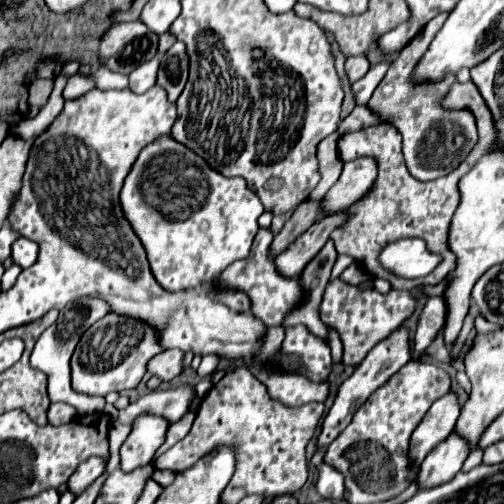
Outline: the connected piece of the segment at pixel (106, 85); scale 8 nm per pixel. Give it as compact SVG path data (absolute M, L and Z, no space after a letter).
M103 66L93 74L93 82L95 82L95 88L99 88L99 90L123 90L123 88L127 88L127 76L109 72Z

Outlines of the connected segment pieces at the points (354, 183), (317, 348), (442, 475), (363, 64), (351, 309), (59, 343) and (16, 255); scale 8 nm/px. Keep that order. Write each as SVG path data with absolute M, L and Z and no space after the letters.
M357 158L345 162L337 184L325 194L327 204L323 204L323 216L343 212L345 208L349 208L369 190L375 176L377 176L377 164L373 158Z
M303 324L285 330L283 350L299 354L307 378L313 382L325 381L331 372L331 350L327 343L311 334Z
M449 434L449 438L445 438L423 460L419 476L417 476L419 490L435 488L435 486L451 480L461 470L467 456L469 456L467 442L457 434Z
M363 54L361 56L351 56L345 62L345 72L347 72L347 78L349 78L351 84L357 82L361 76L365 76L367 70L369 70L369 62Z
M335 278L327 284L327 290L323 294L323 304L321 304L321 320L333 328L339 330L341 340L343 340L343 362L345 364L359 364L367 352L387 338L393 330L401 326L405 318L409 318L415 310L415 300L411 298L409 292L401 290L391 290L389 294L379 294L373 288L359 292L357 286L345 284L343 280Z
M87 300L87 304L75 304L75 306L69 306L69 308L63 308L59 312L59 318L53 326L49 326L37 340L35 348L33 348L33 354L31 354L31 366L35 370L41 370L45 376L47 376L47 382L49 382L49 399L51 402L65 402L73 406L77 414L80 416L93 414L97 411L100 413L100 404L105 404L105 398L91 398L91 396L83 396L79 392L75 392L71 388L71 370L69 370L69 360L71 360L71 354L77 346L77 342L81 340L83 332L87 330L87 324L91 326L99 316L95 314L95 306L91 300Z
M17 238L15 244L11 246L11 258L15 264L21 268L29 268L37 260L37 244L27 238Z

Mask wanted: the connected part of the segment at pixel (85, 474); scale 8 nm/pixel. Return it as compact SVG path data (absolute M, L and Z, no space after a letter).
M97 456L85 460L83 464L79 464L79 468L71 474L71 480L67 482L69 492L75 492L75 496L79 496L81 492L85 492L85 488L89 484L93 484L101 474L105 472L105 462Z

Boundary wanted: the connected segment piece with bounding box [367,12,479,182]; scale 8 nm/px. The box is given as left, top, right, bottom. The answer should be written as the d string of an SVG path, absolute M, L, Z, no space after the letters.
M439 12L427 26L399 52L399 56L391 62L385 78L375 88L369 108L379 114L381 120L391 122L401 134L403 134L403 154L405 164L417 180L435 180L441 176L447 176L451 170L455 170L467 154L477 144L477 124L475 116L469 110L459 108L443 108L443 98L451 90L451 84L455 82L455 76L445 76L439 82L425 82L425 84L411 84L409 76L415 66L415 62L425 54L427 46L447 20L449 12Z

